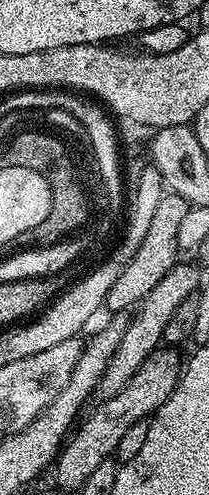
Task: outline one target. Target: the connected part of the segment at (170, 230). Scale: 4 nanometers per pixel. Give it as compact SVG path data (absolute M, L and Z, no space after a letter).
M169 191L159 199L159 207L155 207L155 216L151 218L151 224L147 227L147 235L143 235L143 243L139 243L139 251L131 255L123 271L119 271L119 279L115 279L111 291L107 291L107 299L104 303L106 310L121 313L124 309L132 310L140 305L144 297L151 295L155 283L159 283L159 279L163 279L163 275L167 275L167 271L171 271L174 265L178 264L179 227L189 209L190 204L179 194Z

